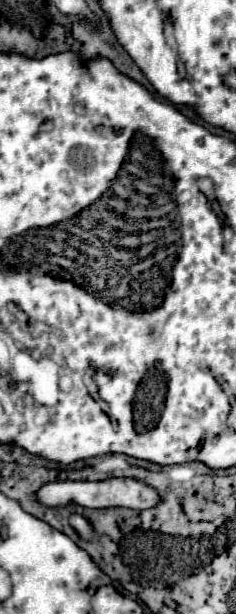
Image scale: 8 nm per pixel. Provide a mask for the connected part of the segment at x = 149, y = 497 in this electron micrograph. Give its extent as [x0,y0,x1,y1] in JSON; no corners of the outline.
[38,477,162,509]

